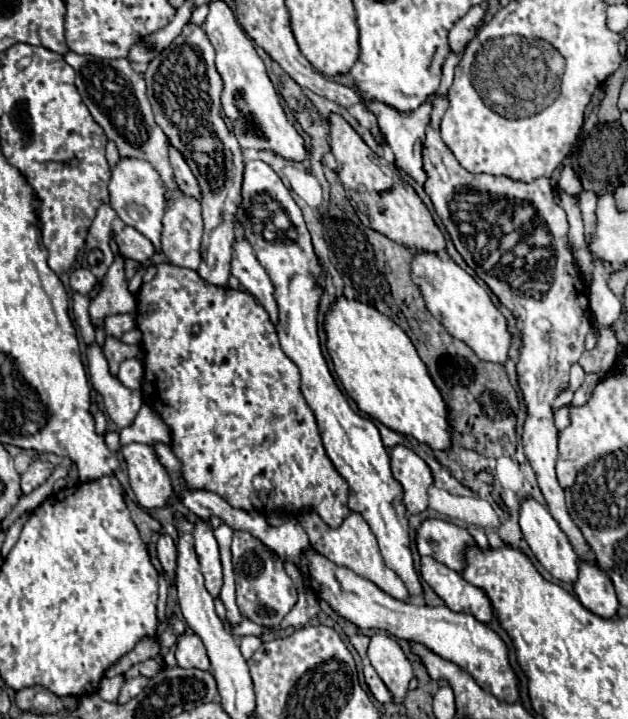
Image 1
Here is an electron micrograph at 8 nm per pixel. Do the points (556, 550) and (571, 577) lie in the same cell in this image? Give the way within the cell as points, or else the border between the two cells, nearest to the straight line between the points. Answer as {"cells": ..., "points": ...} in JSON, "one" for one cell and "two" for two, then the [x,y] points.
{"cells":"one","points":[[558,564]]}

